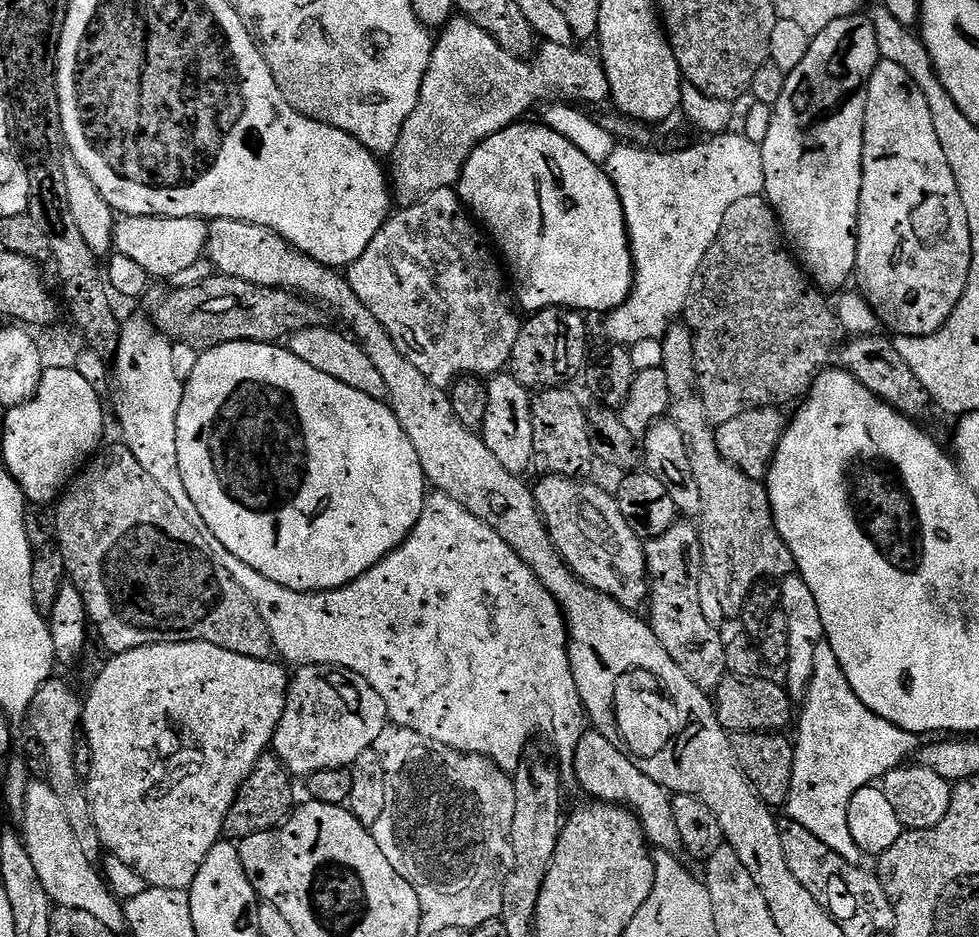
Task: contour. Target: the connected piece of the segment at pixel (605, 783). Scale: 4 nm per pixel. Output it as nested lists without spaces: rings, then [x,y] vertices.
[[[595,730],[585,731],[576,747],[576,778],[581,786],[597,801],[608,804],[619,804],[634,813],[644,828],[651,847],[661,852],[679,853],[682,849],[682,838],[678,838],[678,826],[674,826],[672,796],[667,788],[662,787],[654,778],[646,778],[610,738]]]

